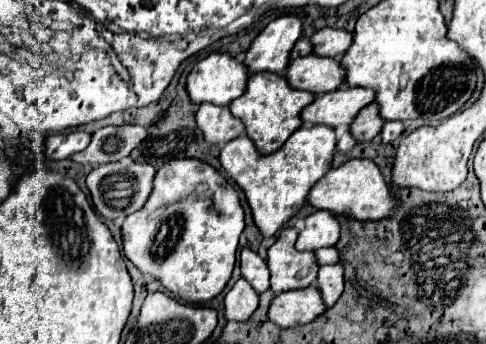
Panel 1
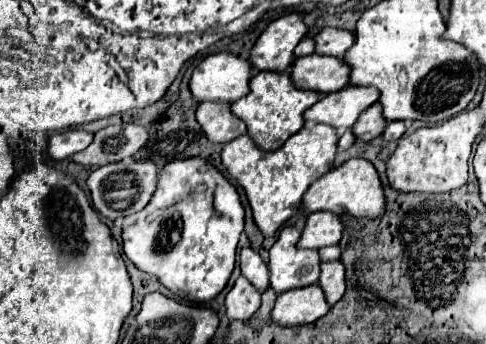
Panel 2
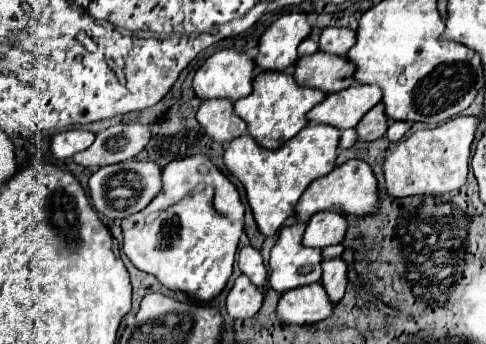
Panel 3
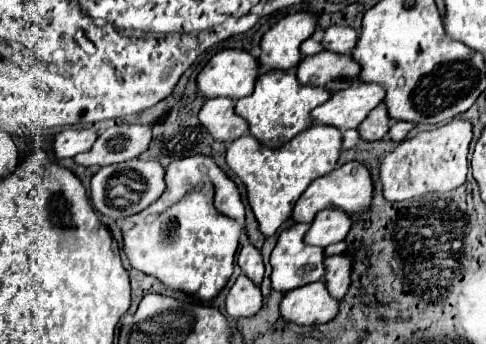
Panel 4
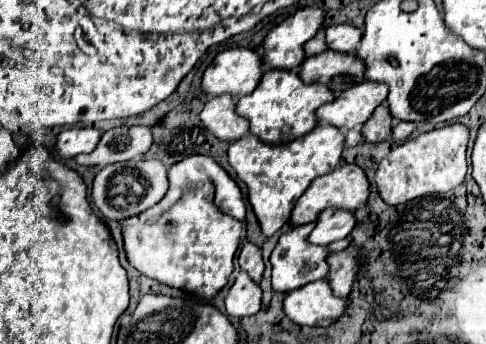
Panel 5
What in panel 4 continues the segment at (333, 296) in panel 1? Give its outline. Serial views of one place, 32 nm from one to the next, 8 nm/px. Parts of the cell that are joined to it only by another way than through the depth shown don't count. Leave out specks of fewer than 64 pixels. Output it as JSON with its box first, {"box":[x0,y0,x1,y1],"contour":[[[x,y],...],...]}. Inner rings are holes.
{"box":[324,254,352,298],"contour":[[[336,254],[326,258],[324,282],[334,298],[346,296],[350,286],[350,274],[352,274],[352,262],[346,258],[346,254]]]}

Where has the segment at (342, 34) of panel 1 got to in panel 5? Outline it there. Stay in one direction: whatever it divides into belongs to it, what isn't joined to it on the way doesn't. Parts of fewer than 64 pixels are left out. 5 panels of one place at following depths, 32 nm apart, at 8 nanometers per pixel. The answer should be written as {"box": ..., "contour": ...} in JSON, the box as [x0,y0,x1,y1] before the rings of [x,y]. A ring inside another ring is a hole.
{"box":[326,24,362,52],"contour":[[[338,24],[326,28],[326,42],[330,50],[336,52],[356,52],[362,40],[362,28],[350,24]]]}

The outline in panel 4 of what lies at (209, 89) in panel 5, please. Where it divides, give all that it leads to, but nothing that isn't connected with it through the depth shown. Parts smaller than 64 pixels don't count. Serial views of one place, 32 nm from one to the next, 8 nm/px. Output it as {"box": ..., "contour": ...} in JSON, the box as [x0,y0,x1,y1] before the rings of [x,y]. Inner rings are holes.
{"box":[198,50,260,100],"contour":[[[222,50],[198,74],[198,90],[206,98],[230,96],[234,100],[252,94],[260,76],[258,58],[248,50]]]}

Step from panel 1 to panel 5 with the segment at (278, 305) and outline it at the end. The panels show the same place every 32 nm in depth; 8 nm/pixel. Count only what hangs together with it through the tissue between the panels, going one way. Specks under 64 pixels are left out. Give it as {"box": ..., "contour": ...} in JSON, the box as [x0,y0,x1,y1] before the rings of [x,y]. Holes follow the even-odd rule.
{"box":[284,280,346,326],"contour":[[[316,280],[302,288],[296,288],[284,298],[286,316],[300,326],[326,326],[334,324],[344,308],[346,298],[334,296],[328,280]]]}

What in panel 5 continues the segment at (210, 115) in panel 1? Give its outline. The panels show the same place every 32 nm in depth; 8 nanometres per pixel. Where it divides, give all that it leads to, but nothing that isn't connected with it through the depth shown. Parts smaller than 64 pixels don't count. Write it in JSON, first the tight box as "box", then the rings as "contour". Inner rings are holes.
{"box":[200,96,248,140],"contour":[[[216,96],[210,98],[200,114],[202,124],[218,138],[218,140],[238,140],[248,134],[248,120],[236,114],[236,102],[232,96]]]}

